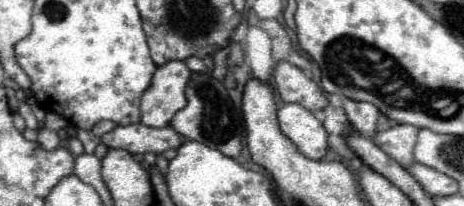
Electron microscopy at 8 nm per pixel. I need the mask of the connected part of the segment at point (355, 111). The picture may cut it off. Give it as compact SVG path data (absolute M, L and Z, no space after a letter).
M344 100L344 110L346 110L346 116L356 132L360 132L364 136L372 136L376 132L376 120L380 116L376 106L372 106L370 102Z

